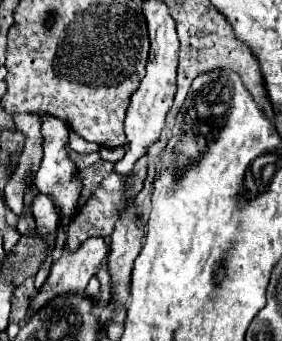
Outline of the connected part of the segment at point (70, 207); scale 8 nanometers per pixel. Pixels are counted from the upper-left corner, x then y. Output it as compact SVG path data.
M41 115L41 135L43 135L43 161L39 171L35 173L35 187L39 193L47 195L55 209L59 211L61 217L61 225L67 225L79 211L79 197L81 197L81 189L83 189L83 179L77 171L77 165L71 161L69 153L67 153L67 125L65 121L61 121L59 117L51 117L51 115Z

